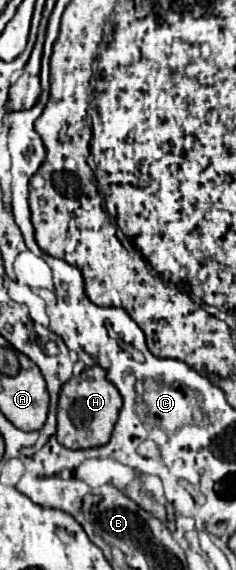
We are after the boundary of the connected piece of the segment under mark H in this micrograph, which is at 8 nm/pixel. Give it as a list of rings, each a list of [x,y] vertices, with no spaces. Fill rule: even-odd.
[[[100,366],[84,370],[62,386],[58,402],[58,442],[70,450],[96,448],[110,442],[112,428],[118,420],[122,398],[118,390],[106,380],[106,372]]]

